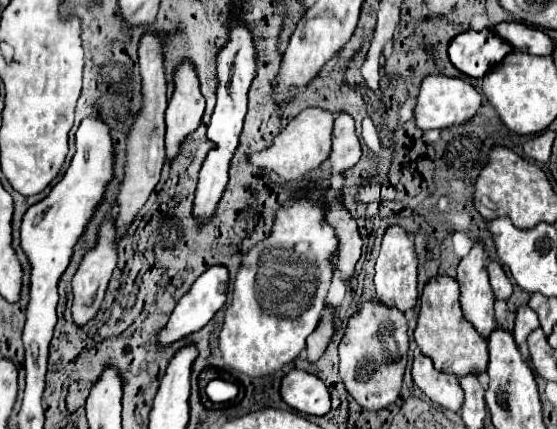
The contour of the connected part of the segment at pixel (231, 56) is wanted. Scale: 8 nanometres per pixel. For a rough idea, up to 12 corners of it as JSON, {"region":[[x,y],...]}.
{"region":[[238,17],[218,53],[218,103],[208,125],[192,215],[208,223],[228,183],[256,75]]}

